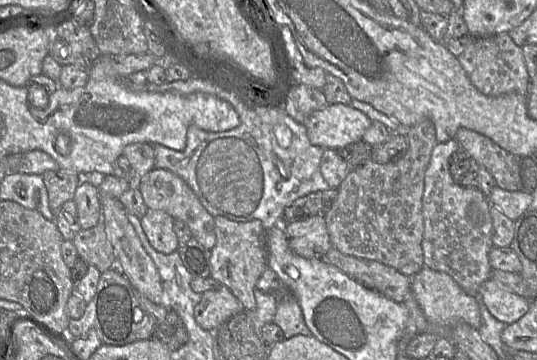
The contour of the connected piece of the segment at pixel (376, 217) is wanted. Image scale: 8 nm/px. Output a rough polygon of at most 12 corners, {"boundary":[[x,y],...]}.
{"boundary":[[437,139],[351,169],[324,218],[332,247],[412,278]]}

